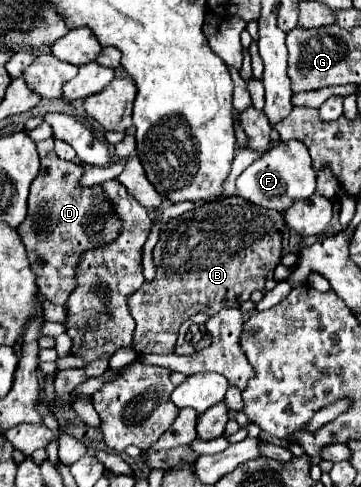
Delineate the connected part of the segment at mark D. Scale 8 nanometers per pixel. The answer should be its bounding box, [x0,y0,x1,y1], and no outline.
[17,136,119,304]

